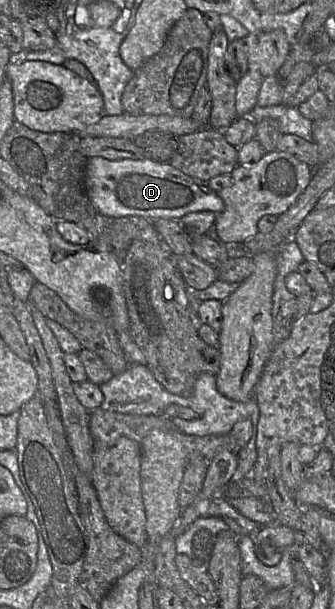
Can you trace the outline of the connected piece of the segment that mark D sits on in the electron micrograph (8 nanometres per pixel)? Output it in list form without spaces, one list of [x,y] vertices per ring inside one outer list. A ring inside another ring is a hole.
[[[103,157],[88,158],[84,186],[86,193],[95,206],[103,215],[111,217],[141,216],[150,220],[158,218],[178,219],[191,212],[211,211],[220,213],[225,204],[218,192],[208,186],[208,181],[195,179],[167,162],[157,162],[151,159],[122,159],[109,160]]]

